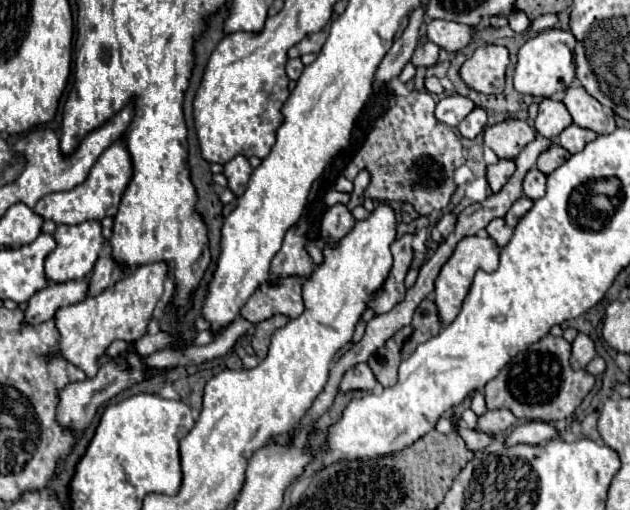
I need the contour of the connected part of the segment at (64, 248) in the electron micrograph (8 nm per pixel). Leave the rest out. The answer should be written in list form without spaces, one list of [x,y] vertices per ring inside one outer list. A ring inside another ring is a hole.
[[[83,222],[77,226],[57,226],[53,234],[57,248],[45,260],[45,278],[51,282],[67,282],[67,280],[83,280],[93,270],[93,264],[103,248],[101,224],[99,222]]]

